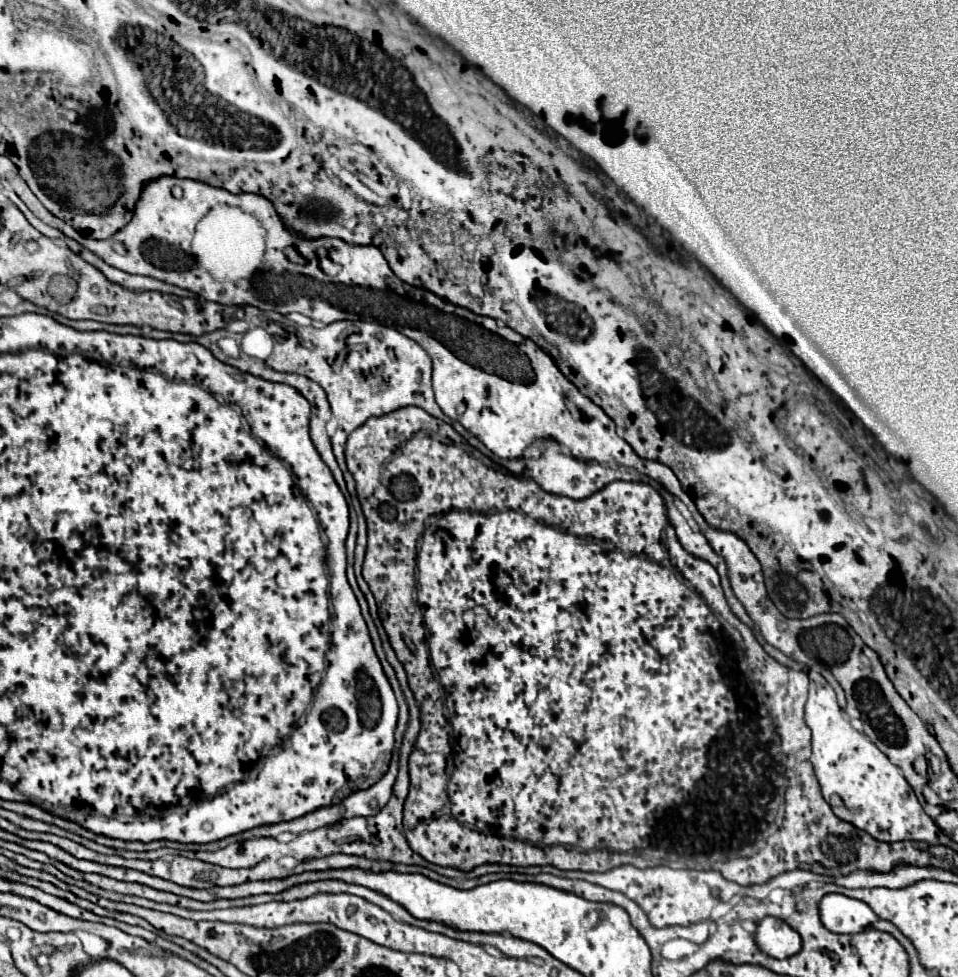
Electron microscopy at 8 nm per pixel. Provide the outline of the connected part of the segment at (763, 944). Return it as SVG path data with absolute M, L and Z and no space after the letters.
M765 917L759 921L755 943L763 953L775 959L787 959L801 951L801 935L775 917Z

